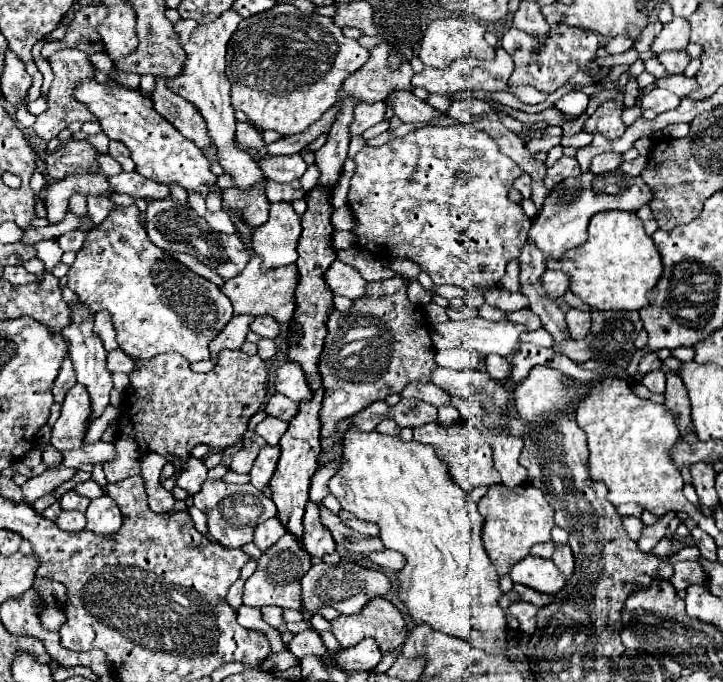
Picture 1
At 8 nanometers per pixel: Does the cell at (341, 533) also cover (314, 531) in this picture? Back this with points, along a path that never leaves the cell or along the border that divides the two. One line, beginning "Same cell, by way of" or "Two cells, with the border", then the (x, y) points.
Two cells, with the border (319, 504), (320, 522), (325, 527), (327, 527), (327, 529), (331, 532), (332, 538), (335, 540), (336, 546)

